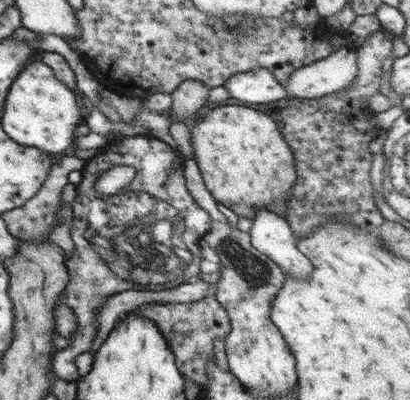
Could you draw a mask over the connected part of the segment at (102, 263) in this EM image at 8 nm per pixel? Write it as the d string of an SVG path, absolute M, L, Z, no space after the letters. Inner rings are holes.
M120 136L111 142L104 143L103 150L86 161L82 169L84 176L76 185L77 195L72 202L73 221L71 222L71 238L75 244L74 252L67 259L71 280L63 290L62 301L75 313L77 328L71 344L59 352L55 352L53 367L55 373L65 382L76 382L79 379L75 359L81 353L91 353L92 342L99 330L97 312L99 305L107 298L137 288L139 291L173 290L180 283L194 280L202 273L200 270L200 240L211 230L211 217L201 208L185 185L183 175L185 159L162 140L147 136ZM113 166L133 166L135 177L127 188L115 194L101 191L97 182L107 170Z

